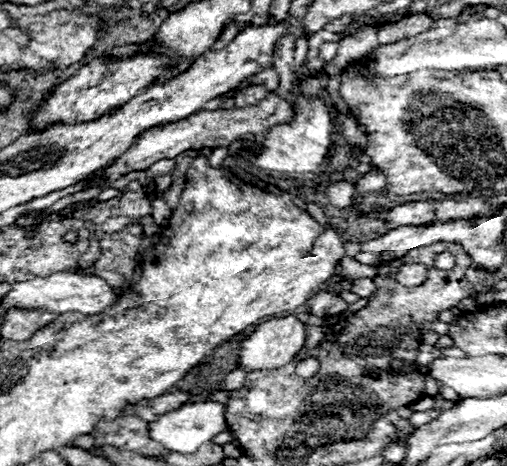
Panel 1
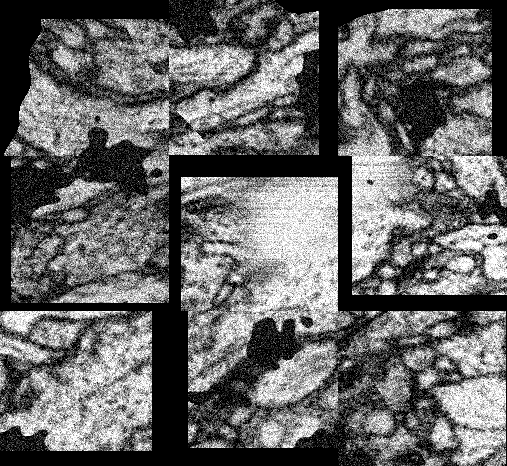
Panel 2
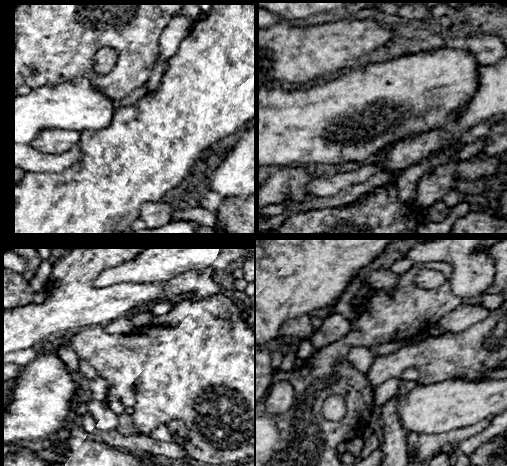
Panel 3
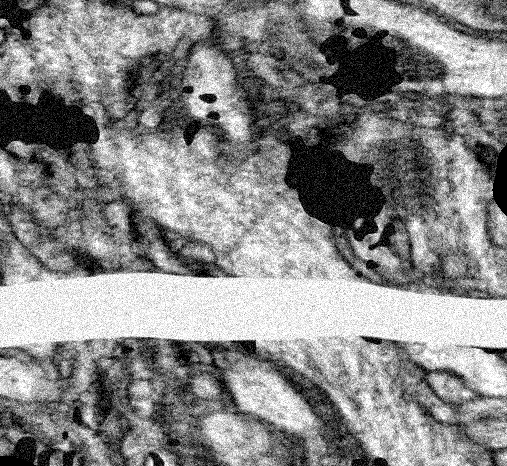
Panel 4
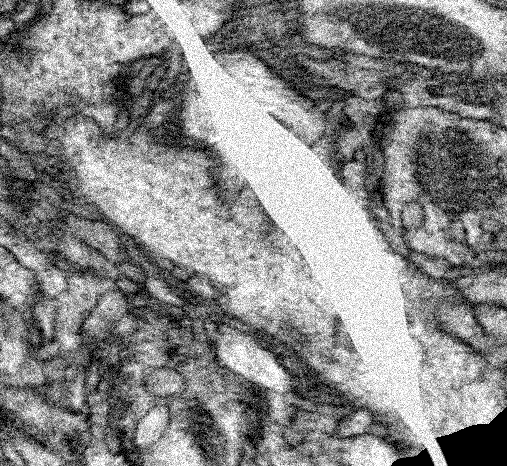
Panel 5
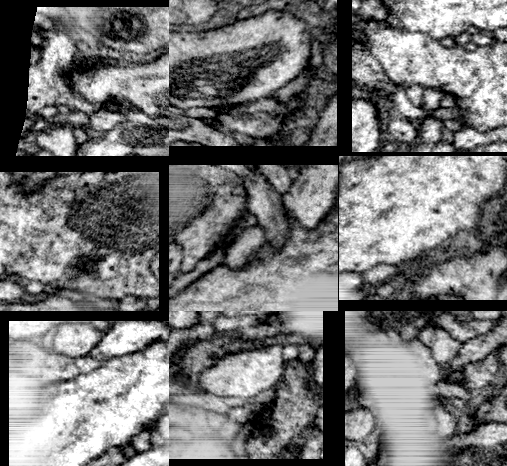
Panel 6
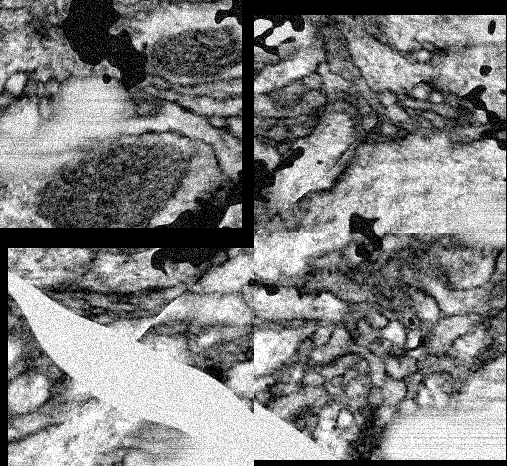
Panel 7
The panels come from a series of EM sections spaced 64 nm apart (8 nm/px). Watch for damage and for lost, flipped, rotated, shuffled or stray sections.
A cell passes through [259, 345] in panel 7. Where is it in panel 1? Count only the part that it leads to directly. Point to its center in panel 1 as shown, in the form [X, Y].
[273, 344]

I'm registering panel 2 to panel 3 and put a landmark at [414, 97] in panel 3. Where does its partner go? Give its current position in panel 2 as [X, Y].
[206, 75]

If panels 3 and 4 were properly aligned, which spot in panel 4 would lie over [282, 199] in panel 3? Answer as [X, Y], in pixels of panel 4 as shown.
[475, 127]

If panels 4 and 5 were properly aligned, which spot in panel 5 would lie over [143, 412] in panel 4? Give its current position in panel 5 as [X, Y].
[134, 379]

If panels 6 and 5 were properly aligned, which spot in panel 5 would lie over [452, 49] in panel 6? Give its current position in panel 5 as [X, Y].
[140, 11]

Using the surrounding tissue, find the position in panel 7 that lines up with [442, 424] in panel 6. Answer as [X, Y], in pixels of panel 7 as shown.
[434, 399]

